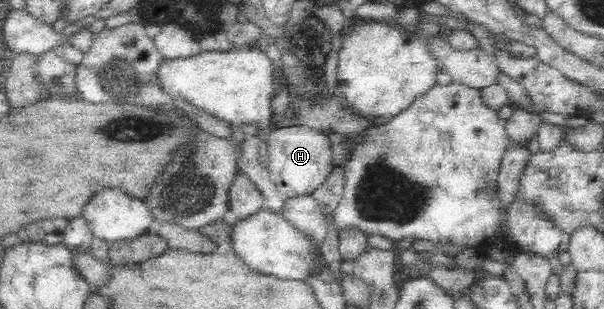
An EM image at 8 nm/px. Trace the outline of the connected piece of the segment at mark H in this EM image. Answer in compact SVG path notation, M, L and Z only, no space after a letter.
M303 126L273 129L267 134L270 176L284 202L292 197L312 195L325 180L333 164L328 136Z

